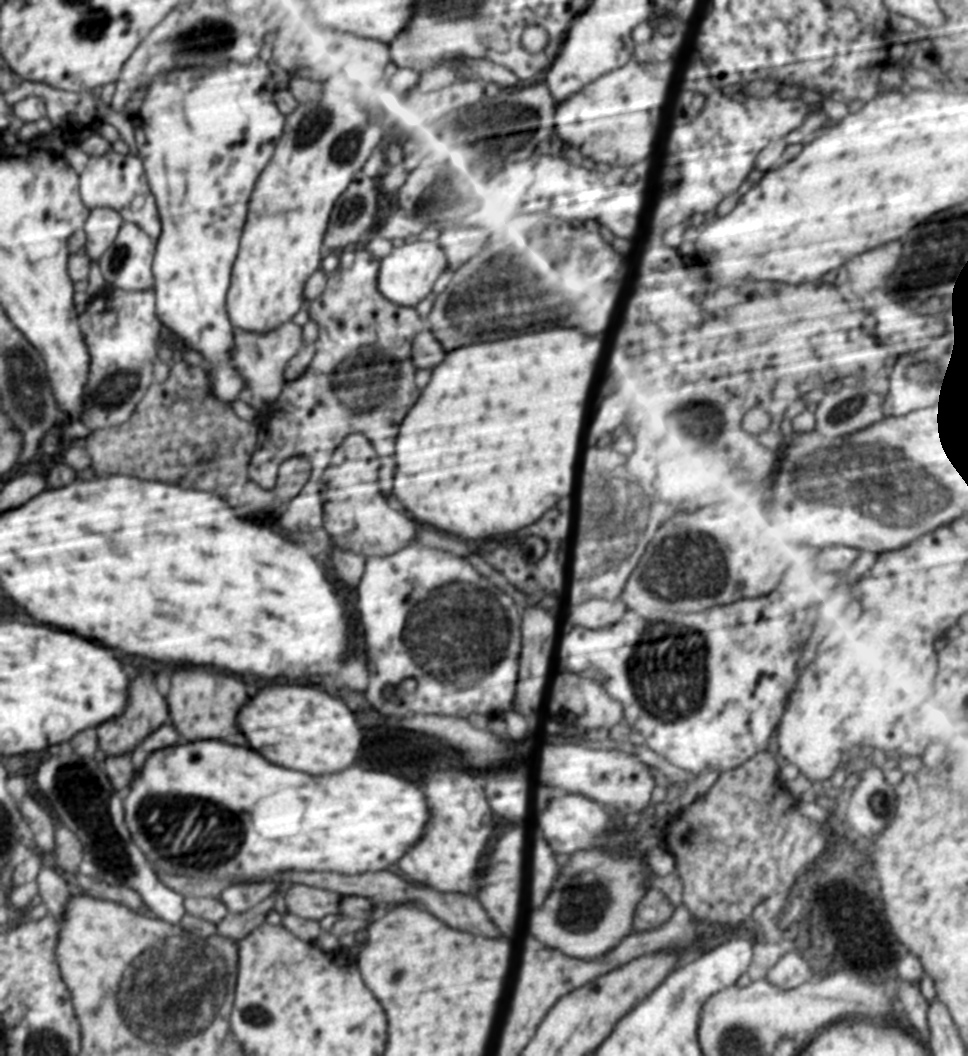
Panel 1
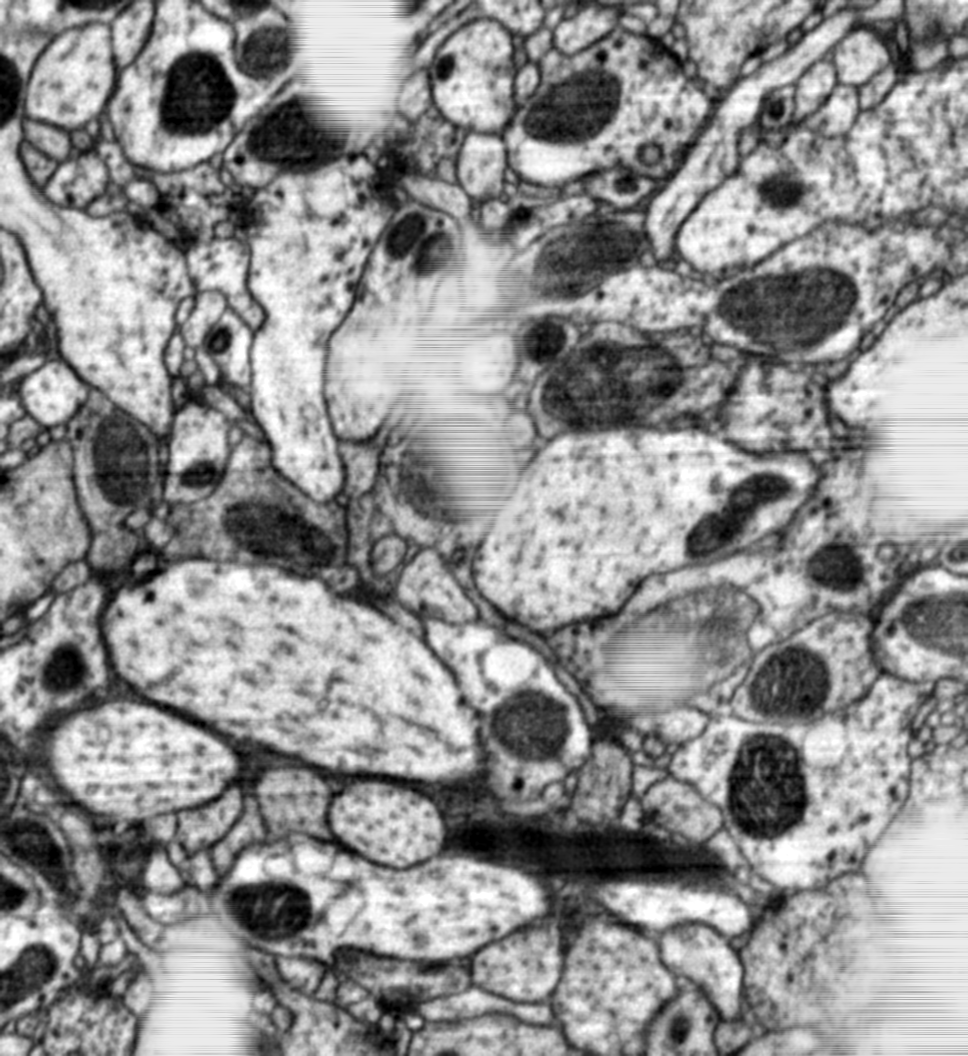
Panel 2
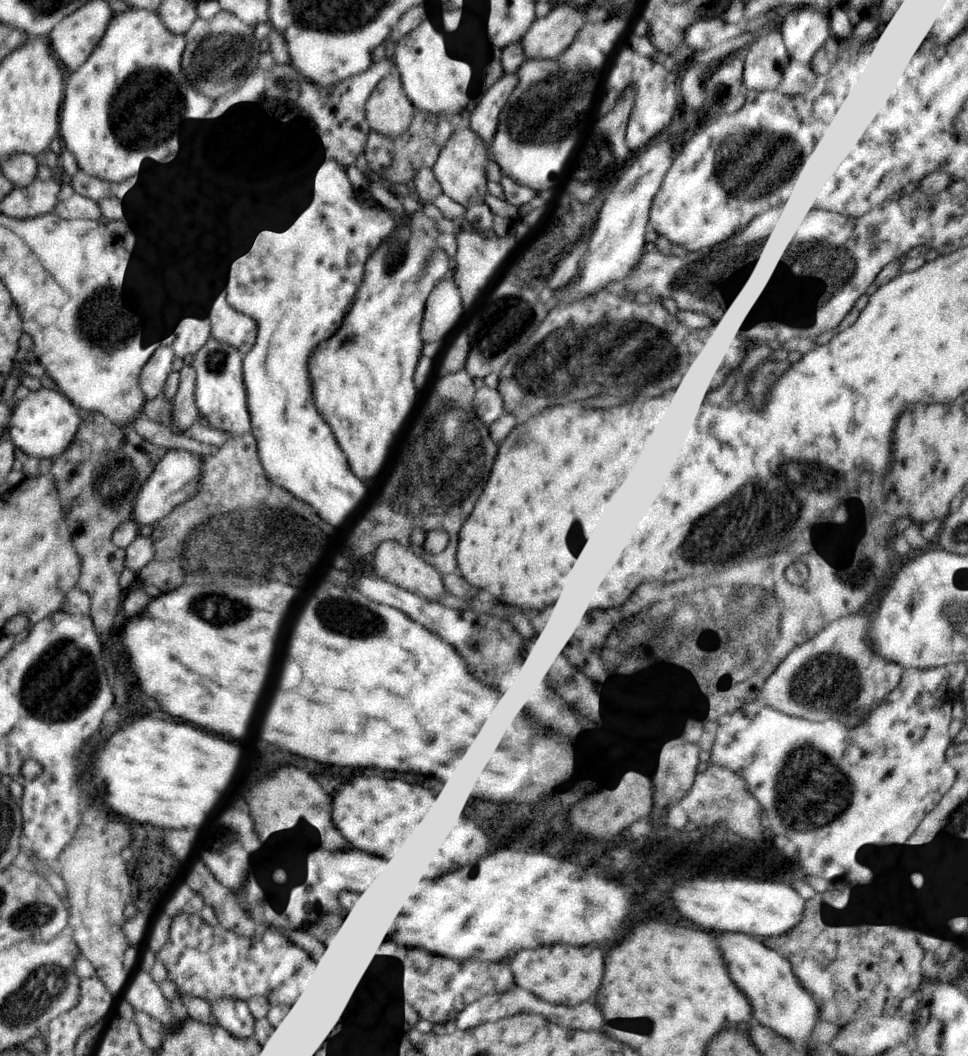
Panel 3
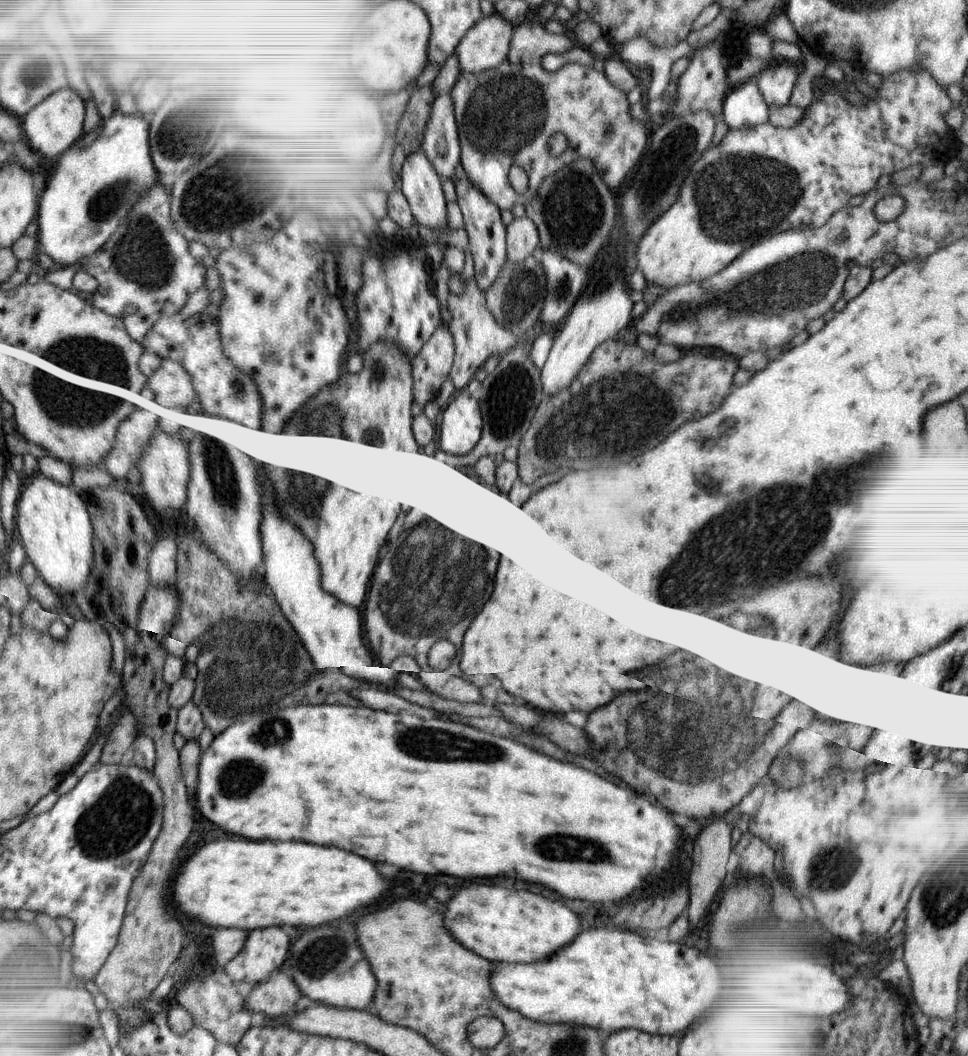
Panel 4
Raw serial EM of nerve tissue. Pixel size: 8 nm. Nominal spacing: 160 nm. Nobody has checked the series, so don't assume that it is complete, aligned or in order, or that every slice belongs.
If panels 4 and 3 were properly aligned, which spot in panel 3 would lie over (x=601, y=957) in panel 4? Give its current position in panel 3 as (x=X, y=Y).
(x=529, y=880)

